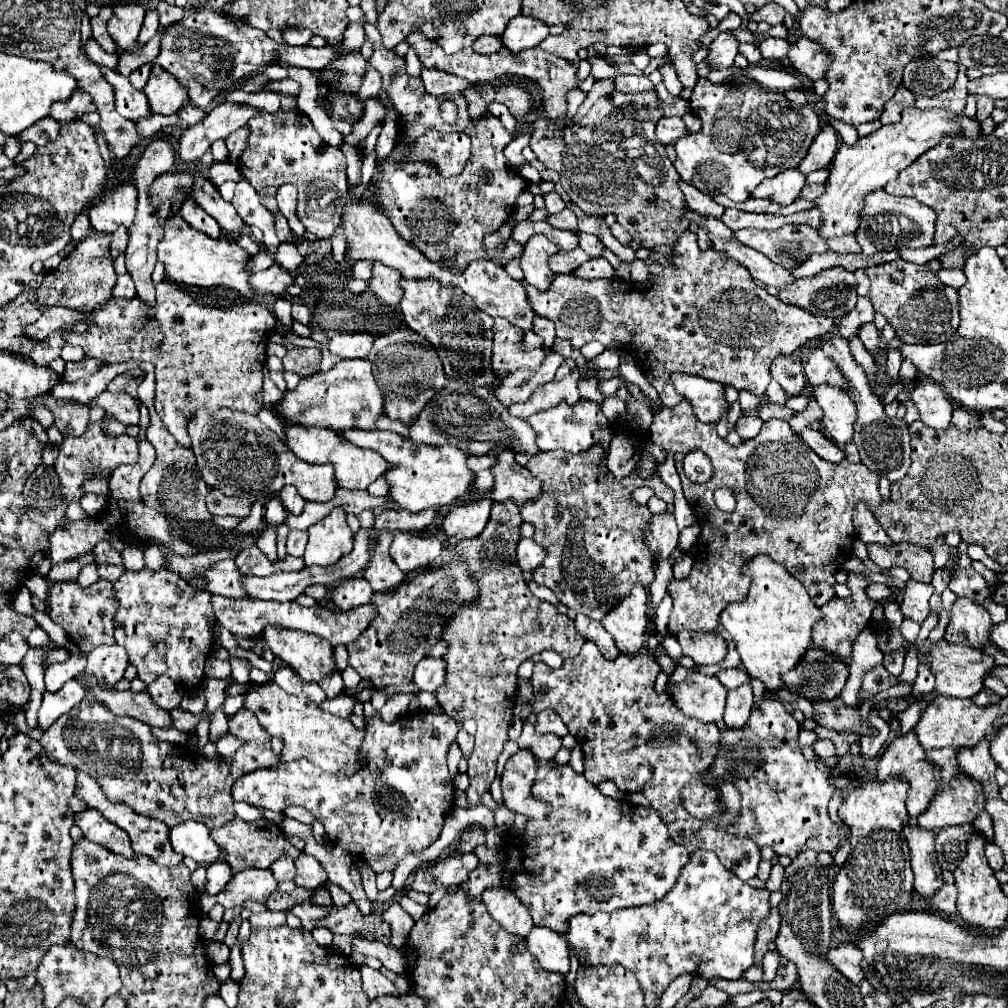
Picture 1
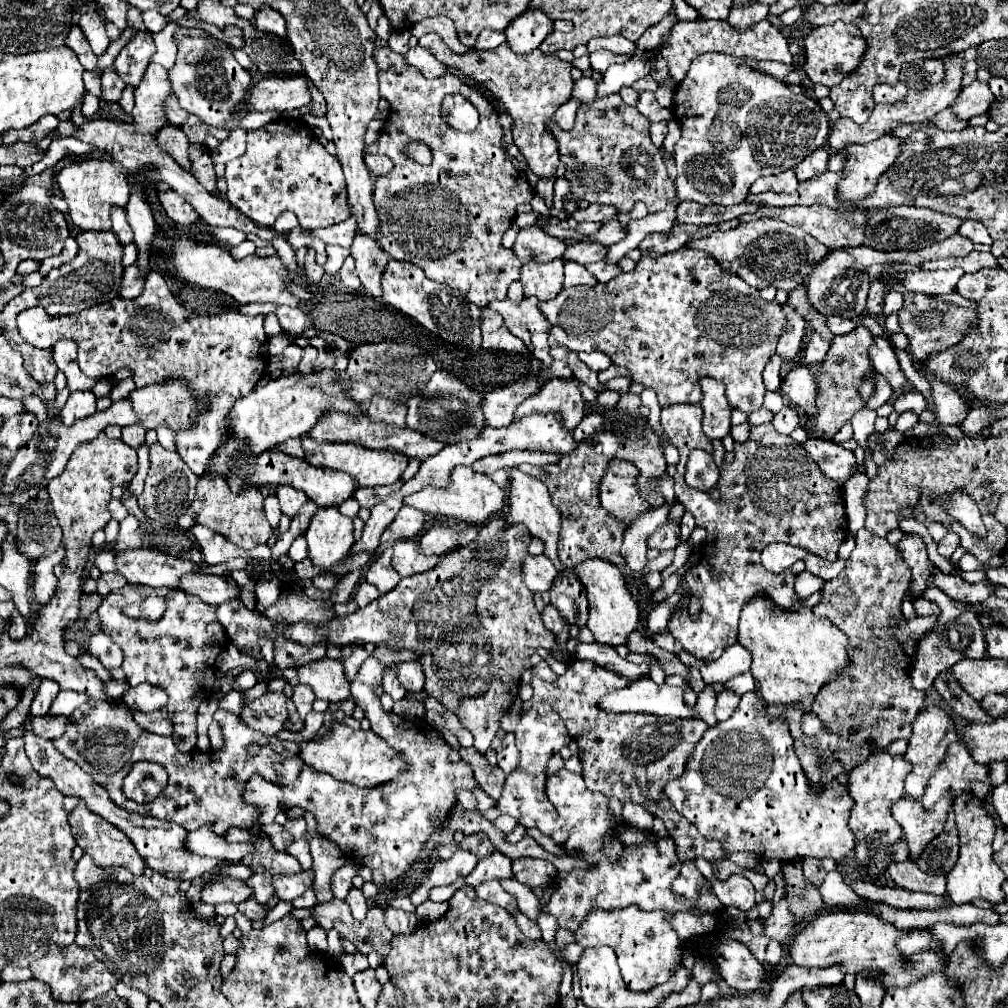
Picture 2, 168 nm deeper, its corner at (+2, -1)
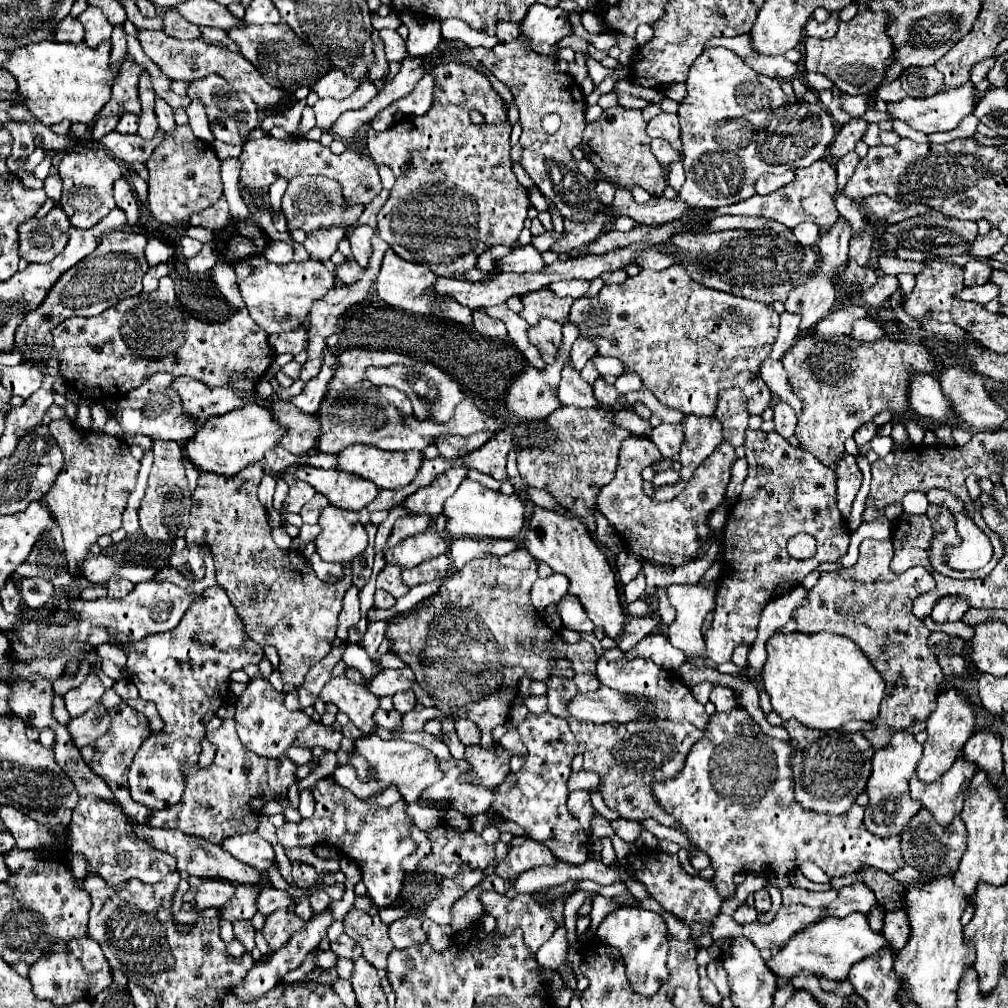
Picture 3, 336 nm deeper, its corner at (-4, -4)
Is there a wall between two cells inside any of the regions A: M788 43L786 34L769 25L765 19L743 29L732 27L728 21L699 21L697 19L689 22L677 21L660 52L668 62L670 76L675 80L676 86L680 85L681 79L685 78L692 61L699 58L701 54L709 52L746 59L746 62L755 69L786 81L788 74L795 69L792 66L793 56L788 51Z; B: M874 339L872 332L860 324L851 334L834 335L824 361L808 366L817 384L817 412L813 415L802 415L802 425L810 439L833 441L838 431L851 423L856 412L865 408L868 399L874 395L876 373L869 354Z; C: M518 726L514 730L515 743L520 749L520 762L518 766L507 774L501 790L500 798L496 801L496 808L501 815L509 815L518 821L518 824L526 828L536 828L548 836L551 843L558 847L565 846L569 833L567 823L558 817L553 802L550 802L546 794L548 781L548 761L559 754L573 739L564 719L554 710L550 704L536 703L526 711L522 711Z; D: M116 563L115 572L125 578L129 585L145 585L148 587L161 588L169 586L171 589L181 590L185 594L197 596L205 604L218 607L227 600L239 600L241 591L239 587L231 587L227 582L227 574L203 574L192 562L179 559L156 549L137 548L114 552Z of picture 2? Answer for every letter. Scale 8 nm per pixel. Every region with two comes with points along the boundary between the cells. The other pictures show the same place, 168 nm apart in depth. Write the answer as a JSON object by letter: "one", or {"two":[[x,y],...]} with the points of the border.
{"A":{"two":[[746,59],[775,60],[791,65]]},"B":"one","C":"one","D":{"two":[[201,572],[185,573],[179,579],[175,588]]}}

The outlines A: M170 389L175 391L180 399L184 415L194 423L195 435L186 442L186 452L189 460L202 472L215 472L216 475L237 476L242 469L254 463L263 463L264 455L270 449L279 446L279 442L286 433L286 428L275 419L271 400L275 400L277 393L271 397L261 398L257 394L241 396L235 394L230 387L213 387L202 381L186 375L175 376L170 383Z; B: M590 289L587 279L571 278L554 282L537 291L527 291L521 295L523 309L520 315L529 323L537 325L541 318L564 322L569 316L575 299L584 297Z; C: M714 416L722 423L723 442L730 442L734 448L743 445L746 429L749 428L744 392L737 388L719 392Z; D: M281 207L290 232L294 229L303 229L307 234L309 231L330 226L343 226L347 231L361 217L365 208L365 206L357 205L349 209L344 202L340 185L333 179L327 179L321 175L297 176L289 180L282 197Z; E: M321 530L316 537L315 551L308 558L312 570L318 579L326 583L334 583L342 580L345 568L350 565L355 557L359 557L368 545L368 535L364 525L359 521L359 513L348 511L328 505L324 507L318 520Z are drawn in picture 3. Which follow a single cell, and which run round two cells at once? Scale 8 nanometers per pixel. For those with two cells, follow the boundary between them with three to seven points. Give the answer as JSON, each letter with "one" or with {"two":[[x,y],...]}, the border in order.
{"A":{"two":[[262,400],[250,401],[219,416],[212,416],[195,432]]},"B":{"two":[[547,285],[558,297],[570,296],[574,299]]},"C":"one","D":"one","E":{"two":[[315,551],[323,560],[342,563],[346,566]]}}

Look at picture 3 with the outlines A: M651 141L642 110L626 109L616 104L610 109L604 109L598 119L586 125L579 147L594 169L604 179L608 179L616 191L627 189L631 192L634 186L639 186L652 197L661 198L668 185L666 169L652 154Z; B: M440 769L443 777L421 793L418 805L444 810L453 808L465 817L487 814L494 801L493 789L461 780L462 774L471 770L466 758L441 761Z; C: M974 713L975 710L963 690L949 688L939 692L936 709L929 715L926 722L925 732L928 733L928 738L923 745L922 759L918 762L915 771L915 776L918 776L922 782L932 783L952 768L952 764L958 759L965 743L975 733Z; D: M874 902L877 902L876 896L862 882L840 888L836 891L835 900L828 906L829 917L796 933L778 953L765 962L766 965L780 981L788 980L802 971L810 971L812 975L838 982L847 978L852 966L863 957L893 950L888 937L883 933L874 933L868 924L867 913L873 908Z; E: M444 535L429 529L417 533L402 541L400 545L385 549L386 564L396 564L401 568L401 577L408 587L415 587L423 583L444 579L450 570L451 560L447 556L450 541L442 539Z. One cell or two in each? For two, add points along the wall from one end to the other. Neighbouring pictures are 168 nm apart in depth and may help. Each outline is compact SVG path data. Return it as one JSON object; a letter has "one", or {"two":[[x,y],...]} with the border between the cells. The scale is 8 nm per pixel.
{"A":"one","B":"one","C":"one","D":{"two":[[866,914],[860,911],[853,911],[840,917],[829,916]]},"E":{"two":[[446,554],[442,553],[429,558],[413,567],[401,568]]}}

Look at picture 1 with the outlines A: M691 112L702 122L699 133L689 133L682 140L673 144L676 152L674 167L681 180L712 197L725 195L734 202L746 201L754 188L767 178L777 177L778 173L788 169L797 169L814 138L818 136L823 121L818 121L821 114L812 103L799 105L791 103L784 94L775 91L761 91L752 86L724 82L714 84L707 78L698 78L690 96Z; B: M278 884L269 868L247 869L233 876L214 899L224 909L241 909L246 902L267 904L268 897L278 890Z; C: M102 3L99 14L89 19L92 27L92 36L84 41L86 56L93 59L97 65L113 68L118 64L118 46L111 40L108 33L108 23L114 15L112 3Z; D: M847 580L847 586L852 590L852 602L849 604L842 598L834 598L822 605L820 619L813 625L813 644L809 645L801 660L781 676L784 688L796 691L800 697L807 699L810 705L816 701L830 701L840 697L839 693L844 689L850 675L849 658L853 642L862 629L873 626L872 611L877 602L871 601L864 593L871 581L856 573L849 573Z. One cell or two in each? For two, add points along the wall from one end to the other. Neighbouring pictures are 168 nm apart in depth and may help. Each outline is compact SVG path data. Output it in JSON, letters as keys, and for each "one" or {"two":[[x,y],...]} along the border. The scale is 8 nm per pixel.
{"A":"one","B":"one","C":{"two":[[93,35],[93,39],[107,52],[117,53]]},"D":{"two":[[813,644],[831,654],[848,662]]}}

